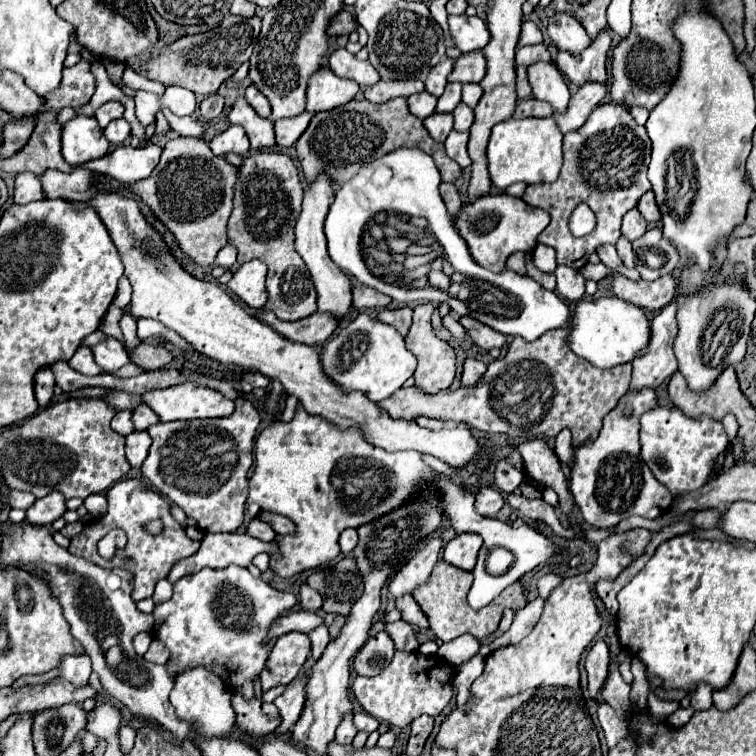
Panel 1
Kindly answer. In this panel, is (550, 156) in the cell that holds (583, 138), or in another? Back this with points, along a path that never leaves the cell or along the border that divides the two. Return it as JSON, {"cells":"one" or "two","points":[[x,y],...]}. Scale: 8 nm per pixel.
{"cells":"two","points":[[526,185],[536,183],[551,183],[557,180],[557,178],[559,177],[559,172],[561,171],[561,166],[563,165],[562,147],[564,135]]}

